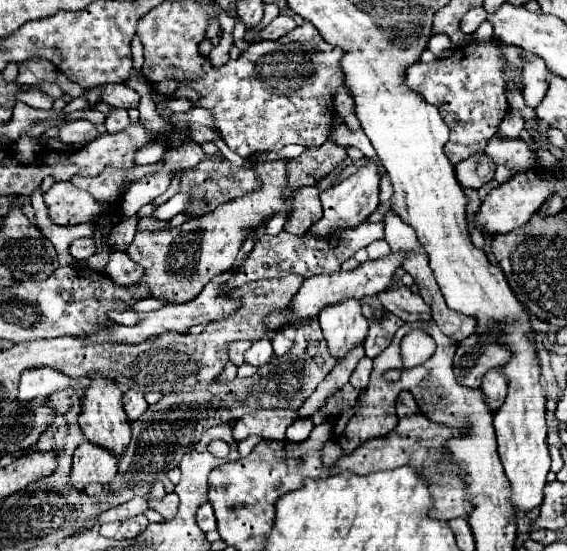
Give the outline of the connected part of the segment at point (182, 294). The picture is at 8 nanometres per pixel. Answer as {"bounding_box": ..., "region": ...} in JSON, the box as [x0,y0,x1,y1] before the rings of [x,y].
{"bounding_box":[127,161,291,303],"region":[[[285,161],[257,163],[255,171],[263,181],[263,187],[253,195],[223,203],[217,211],[199,219],[185,221],[175,229],[145,231],[135,235],[133,243],[127,249],[127,255],[143,267],[145,273],[137,285],[145,285],[149,289],[149,297],[155,297],[163,303],[187,303],[195,299],[215,275],[225,273],[233,267],[235,257],[251,227],[277,213],[291,211],[291,197],[283,197]]]}

